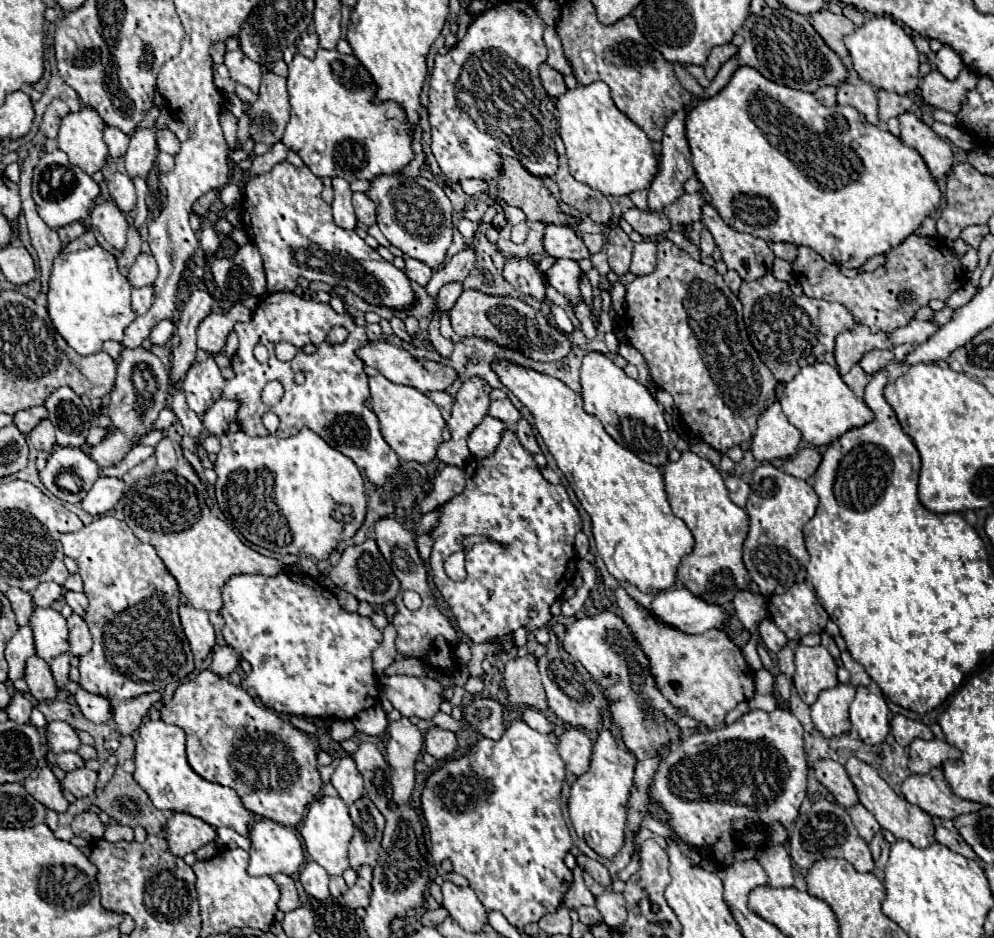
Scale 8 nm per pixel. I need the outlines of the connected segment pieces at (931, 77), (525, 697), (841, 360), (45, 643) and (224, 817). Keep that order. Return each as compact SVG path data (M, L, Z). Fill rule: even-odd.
M964 69L956 81L948 81L940 71L930 71L920 85L924 101L936 109L956 113L966 97L966 91L976 85L976 75L970 69Z
M510 659L506 663L504 683L508 689L508 699L514 707L548 709L538 667L530 659Z
M856 325L852 331L844 331L836 337L834 359L840 375L846 375L872 349L892 349L884 333L870 333L866 325Z
M36 607L30 617L30 627L34 631L38 657L50 661L60 653L68 653L68 627L66 619L58 611Z
M160 719L142 723L140 741L136 743L136 759L134 759L136 783L148 793L150 801L158 809L190 813L212 827L230 827L236 833L246 837L248 825L252 821L252 813L244 809L234 789L210 783L192 771L192 767L186 761L184 741L186 741L186 735L176 725L168 725Z

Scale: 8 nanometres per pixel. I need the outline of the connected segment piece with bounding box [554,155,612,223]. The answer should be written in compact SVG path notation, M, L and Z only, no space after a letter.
M564 155L560 157L560 167L558 167L558 173L554 175L554 181L560 187L560 195L564 203L586 213L594 221L602 221L602 223L610 221L612 211L610 211L608 199L600 191L576 181L568 171L568 163Z

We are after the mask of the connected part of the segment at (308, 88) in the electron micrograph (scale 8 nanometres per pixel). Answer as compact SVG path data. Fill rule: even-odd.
M318 49L316 53L316 59L294 55L292 63L288 65L290 121L286 125L282 143L290 151L298 153L298 157L316 177L342 177L350 183L354 179L372 181L382 173L390 175L404 169L412 161L412 137L408 127L404 125L402 109L392 101L380 105L372 103L376 85L370 73L360 65L354 55L342 55L328 49Z

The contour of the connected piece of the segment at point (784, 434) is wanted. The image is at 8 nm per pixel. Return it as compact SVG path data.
M774 401L758 419L758 431L752 437L750 451L756 461L788 459L796 453L800 439L802 433L788 423L780 403Z

